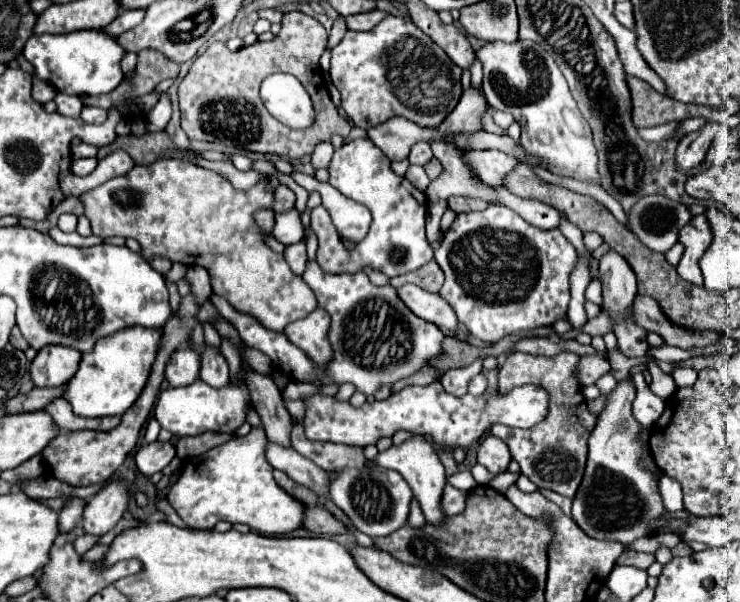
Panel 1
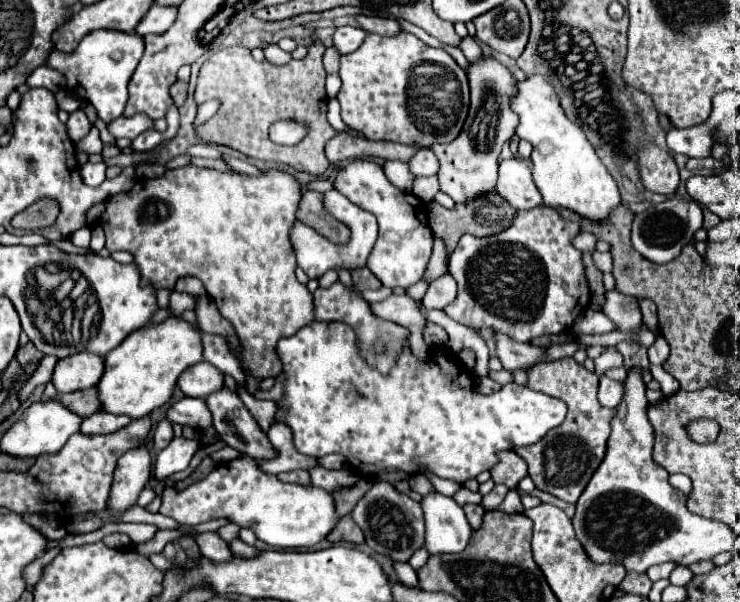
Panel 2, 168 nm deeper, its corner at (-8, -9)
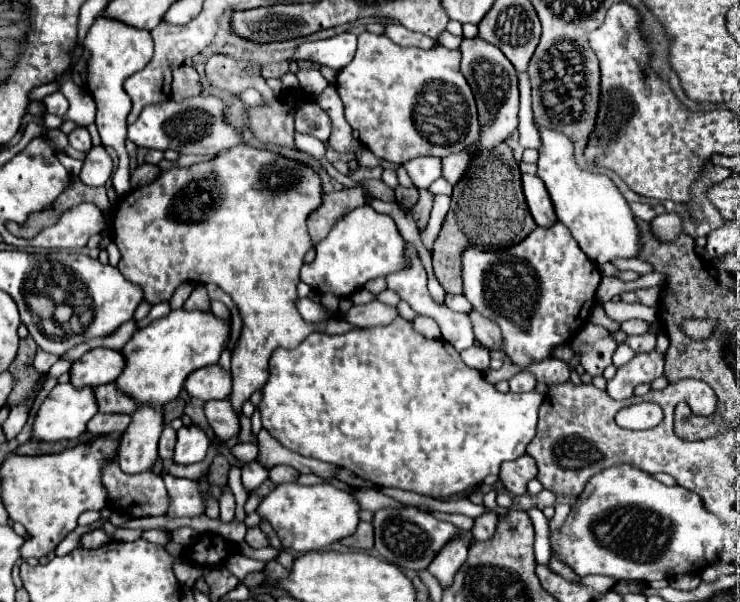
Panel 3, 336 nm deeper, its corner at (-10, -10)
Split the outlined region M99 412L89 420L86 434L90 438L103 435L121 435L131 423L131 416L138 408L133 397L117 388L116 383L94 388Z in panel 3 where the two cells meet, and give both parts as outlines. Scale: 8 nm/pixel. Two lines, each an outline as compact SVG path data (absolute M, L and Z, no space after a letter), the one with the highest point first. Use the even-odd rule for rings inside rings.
M116 383L104 384L94 388L97 404L101 413L133 414L138 403L133 397L117 388Z
M101 413L91 418L87 423L86 434L90 438L103 435L121 435L129 424L131 416L122 413Z

